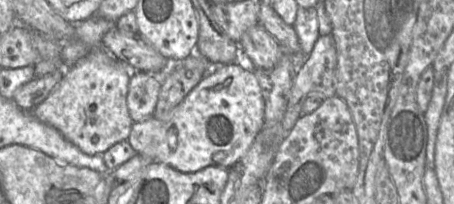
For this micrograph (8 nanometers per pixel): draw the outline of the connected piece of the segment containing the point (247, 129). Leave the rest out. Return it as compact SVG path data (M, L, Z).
M230 63L209 71L173 109L168 121L152 116L134 122L127 141L137 154L183 173L208 166L230 169L247 153L261 131L264 110L265 102L254 73Z

